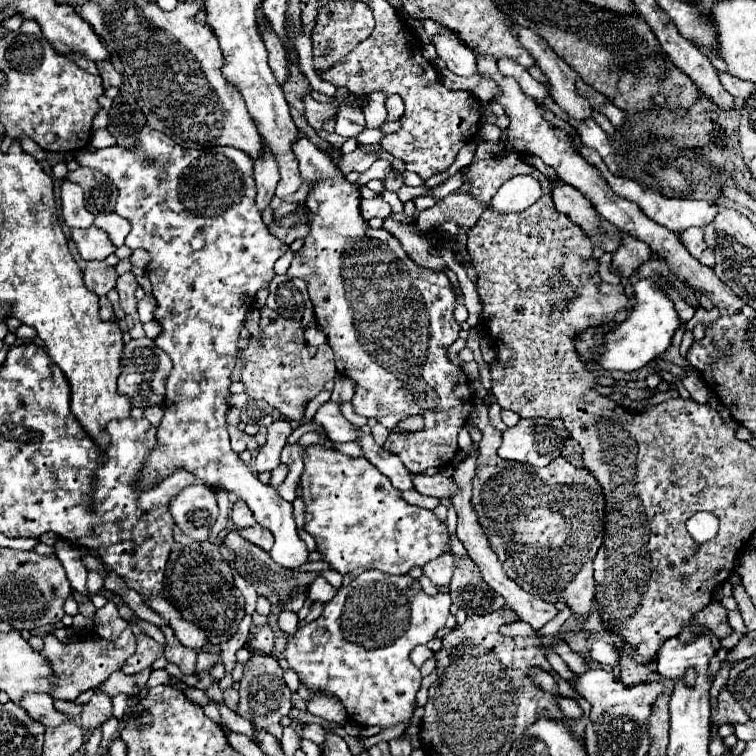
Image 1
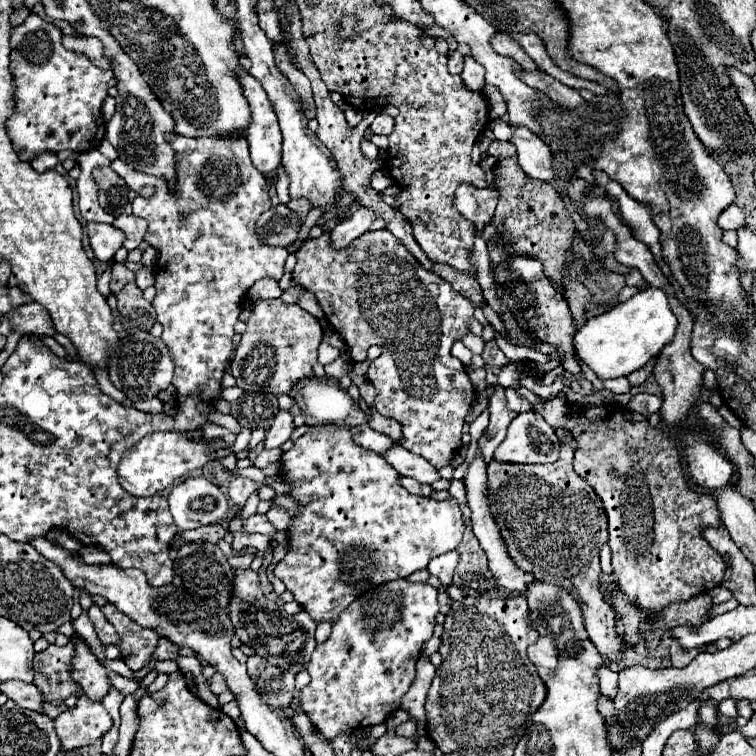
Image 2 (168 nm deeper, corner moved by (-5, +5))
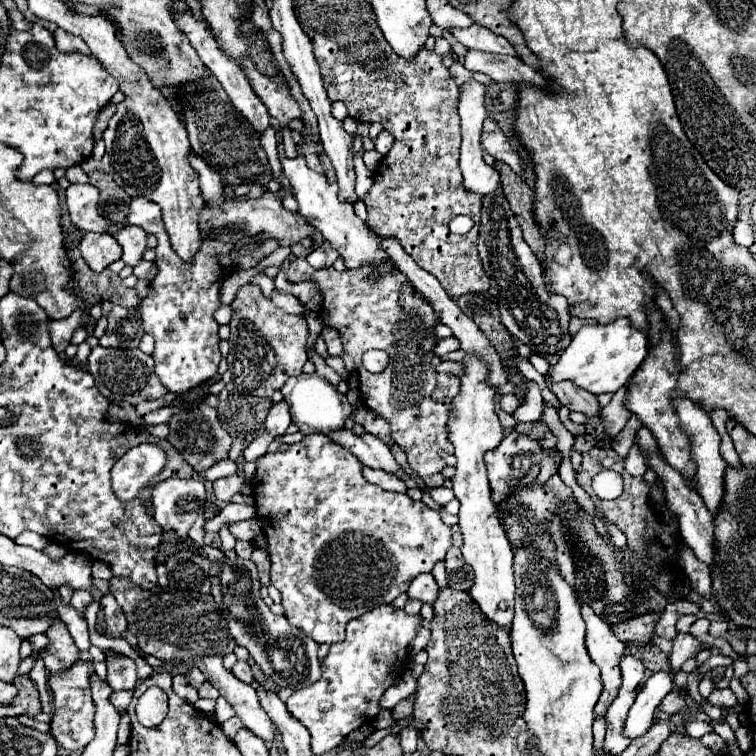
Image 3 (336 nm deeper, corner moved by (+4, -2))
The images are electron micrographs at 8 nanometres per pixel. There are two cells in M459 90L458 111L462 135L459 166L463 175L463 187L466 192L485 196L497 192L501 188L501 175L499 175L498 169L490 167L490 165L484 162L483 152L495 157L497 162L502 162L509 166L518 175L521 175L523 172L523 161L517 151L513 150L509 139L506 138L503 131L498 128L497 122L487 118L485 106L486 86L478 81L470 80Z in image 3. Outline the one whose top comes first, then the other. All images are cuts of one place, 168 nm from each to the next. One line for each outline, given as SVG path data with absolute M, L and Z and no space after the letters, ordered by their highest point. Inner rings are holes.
M470 80L463 87L459 88L459 90L458 111L462 135L459 151L459 166L463 175L463 187L466 192L485 196L497 192L501 188L501 175L499 175L498 169L490 167L483 159L481 133L483 122L487 119L487 109L485 106L486 86L478 81Z
M487 118L483 122L481 133L483 152L492 155L497 162L502 162L521 175L523 172L523 161L517 151L513 150L510 141L503 131L498 128L497 122Z

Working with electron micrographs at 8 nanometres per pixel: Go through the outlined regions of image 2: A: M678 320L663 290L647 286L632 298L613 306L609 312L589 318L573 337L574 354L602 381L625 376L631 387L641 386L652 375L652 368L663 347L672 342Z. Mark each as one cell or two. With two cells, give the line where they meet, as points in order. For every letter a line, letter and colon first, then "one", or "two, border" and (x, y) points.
A: two, border (656, 357), (652, 357), (640, 368), (625, 376)

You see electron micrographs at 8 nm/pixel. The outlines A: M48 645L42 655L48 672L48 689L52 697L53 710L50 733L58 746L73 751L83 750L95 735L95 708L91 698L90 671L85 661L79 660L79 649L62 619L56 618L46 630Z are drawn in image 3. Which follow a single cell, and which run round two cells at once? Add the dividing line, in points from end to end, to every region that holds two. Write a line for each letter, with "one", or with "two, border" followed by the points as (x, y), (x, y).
A: two, border (79, 660), (76, 660), (59, 673), (48, 674)

